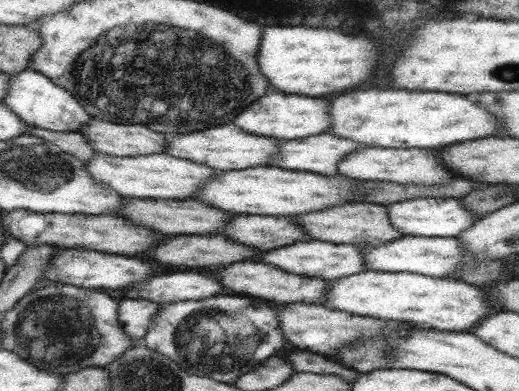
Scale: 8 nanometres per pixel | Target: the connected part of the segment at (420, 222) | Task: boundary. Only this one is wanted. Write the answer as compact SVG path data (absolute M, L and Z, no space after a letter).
M443 196L411 198L385 206L390 223L397 232L405 236L424 236L425 238L453 238L468 230L479 217L469 212L460 200Z

